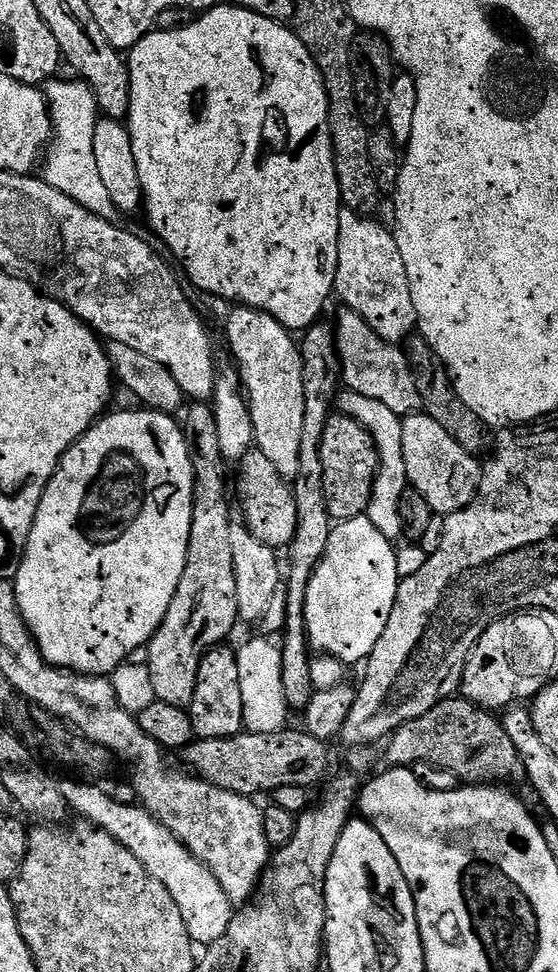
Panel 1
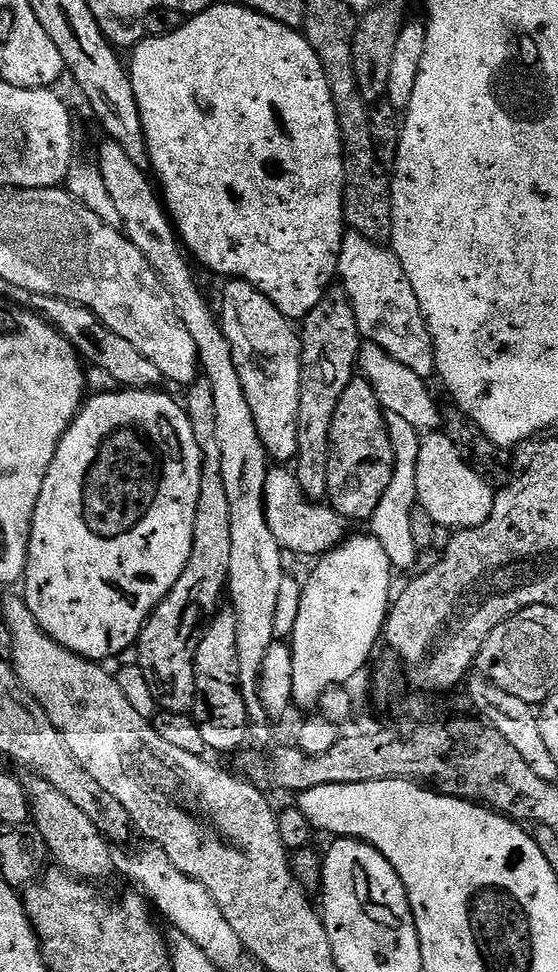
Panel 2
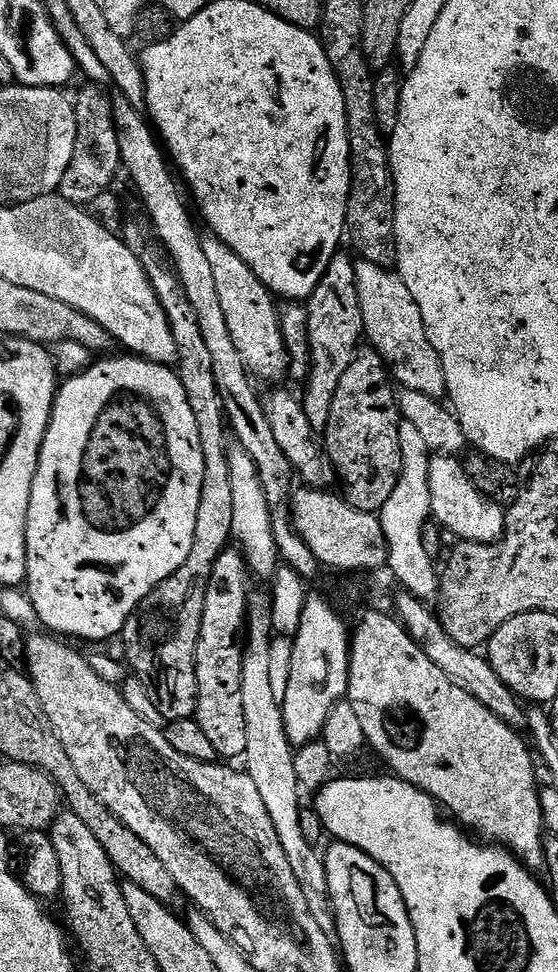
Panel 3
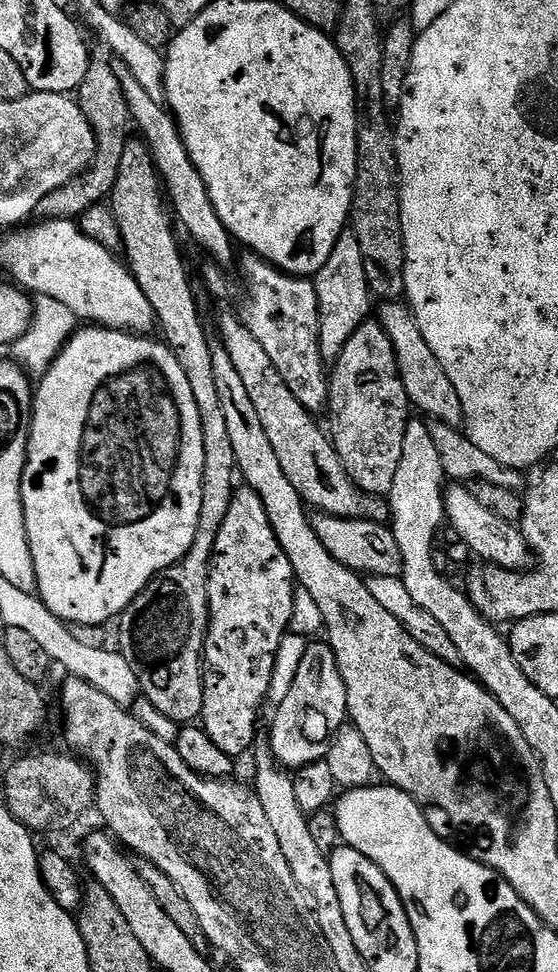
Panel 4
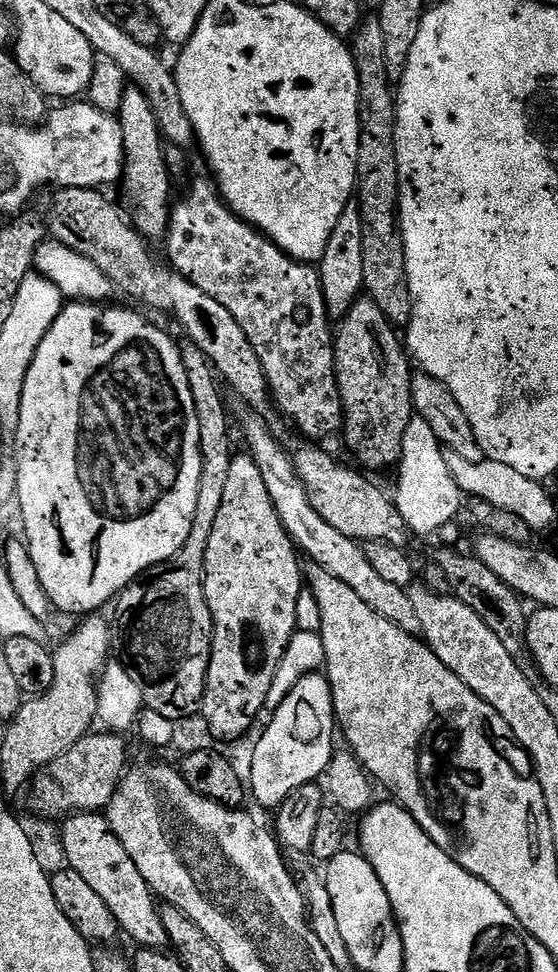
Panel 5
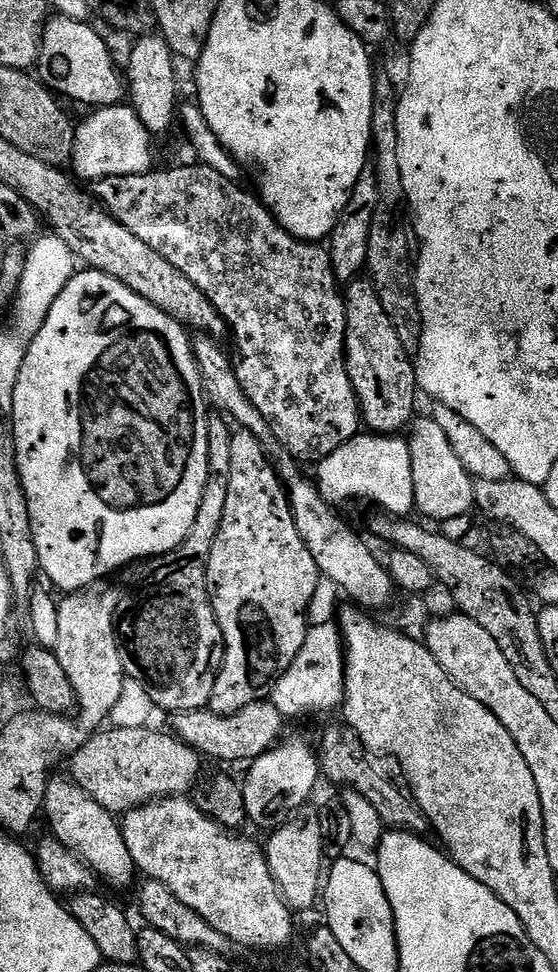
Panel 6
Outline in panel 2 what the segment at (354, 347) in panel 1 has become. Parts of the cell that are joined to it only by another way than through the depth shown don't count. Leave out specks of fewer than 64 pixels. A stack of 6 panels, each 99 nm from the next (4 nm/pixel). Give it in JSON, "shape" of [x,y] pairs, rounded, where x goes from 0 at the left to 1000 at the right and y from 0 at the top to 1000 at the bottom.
{"shape":[[[647,353],[642,363],[642,383],[651,390],[663,393],[690,425],[715,426],[754,447],[780,444],[790,439],[792,420],[790,417],[781,417],[781,412],[767,400],[769,392],[762,388],[742,385],[742,381],[720,377],[720,372],[699,368],[699,364],[692,364],[692,360],[685,360],[676,354]]]}

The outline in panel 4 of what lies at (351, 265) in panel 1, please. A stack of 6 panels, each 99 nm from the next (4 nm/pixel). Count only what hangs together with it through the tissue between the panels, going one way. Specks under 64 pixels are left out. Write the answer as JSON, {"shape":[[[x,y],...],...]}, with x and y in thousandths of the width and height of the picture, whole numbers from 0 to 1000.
{"shape":[[[688,311],[679,317],[677,332],[685,334],[706,356],[720,397],[728,397],[733,417],[744,423],[747,420],[749,423],[762,424],[753,426],[769,433],[824,440],[832,435],[832,423],[828,414],[821,414],[821,401],[814,401],[814,393],[799,389],[799,381],[792,381],[792,372],[778,368],[778,360],[763,356],[763,348],[756,348],[756,340],[749,340],[749,331],[738,325],[737,317],[724,311]]]}

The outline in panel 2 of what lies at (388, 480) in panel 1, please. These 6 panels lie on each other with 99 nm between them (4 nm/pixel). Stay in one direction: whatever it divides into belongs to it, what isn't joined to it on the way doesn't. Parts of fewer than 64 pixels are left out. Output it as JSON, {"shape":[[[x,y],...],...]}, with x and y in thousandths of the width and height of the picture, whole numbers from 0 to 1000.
{"shape":[[[694,426],[688,433],[699,447],[699,459],[706,459],[706,488],[699,500],[692,500],[692,508],[685,508],[685,516],[677,516],[677,525],[670,525],[663,547],[677,558],[685,558],[685,566],[692,566],[692,574],[699,574],[704,585],[717,586],[742,583],[749,572],[742,552],[735,550],[735,533],[749,521],[746,505],[754,445],[742,438],[735,438],[735,434],[726,434],[715,426]]]}

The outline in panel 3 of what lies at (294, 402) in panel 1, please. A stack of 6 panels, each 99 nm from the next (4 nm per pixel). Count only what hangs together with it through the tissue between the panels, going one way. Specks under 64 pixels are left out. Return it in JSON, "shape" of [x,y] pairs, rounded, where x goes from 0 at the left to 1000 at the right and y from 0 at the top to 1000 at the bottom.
{"shape":[[[366,241],[362,257],[380,275],[405,332],[412,345],[419,347],[419,356],[427,364],[434,364],[434,372],[444,378],[446,384],[461,392],[502,391],[507,387],[514,388],[520,371],[509,355],[496,306],[466,289],[462,282],[455,282],[455,278],[448,278],[448,274],[434,270],[434,265],[427,265],[427,261],[412,257],[412,253],[405,253],[405,249],[384,242]]]}

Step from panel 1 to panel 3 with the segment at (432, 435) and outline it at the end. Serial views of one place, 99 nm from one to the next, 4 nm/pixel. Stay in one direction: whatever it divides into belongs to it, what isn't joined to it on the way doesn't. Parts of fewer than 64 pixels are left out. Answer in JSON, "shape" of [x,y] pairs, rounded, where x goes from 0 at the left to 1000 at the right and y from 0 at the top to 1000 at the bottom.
{"shape":[[[774,469],[771,475],[772,534],[790,543],[810,545],[826,558],[841,556],[858,560],[882,560],[903,550],[905,524],[871,514],[849,500],[830,476],[814,469]]]}

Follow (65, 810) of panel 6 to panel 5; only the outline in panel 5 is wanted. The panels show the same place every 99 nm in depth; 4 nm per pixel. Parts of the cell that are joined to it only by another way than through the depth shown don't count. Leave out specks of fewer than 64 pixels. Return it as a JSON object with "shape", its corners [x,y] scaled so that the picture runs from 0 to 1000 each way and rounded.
{"shape":[[[138,835],[116,843],[108,852],[108,868],[115,871],[120,892],[140,895],[149,905],[163,912],[197,932],[204,944],[211,944],[217,960],[238,967],[238,972],[254,975],[303,974],[297,953],[290,953],[290,944],[281,923],[272,910],[254,903],[247,891],[240,891],[240,883],[226,879],[226,870],[211,866],[211,858],[194,848],[192,838],[179,835]]]}

